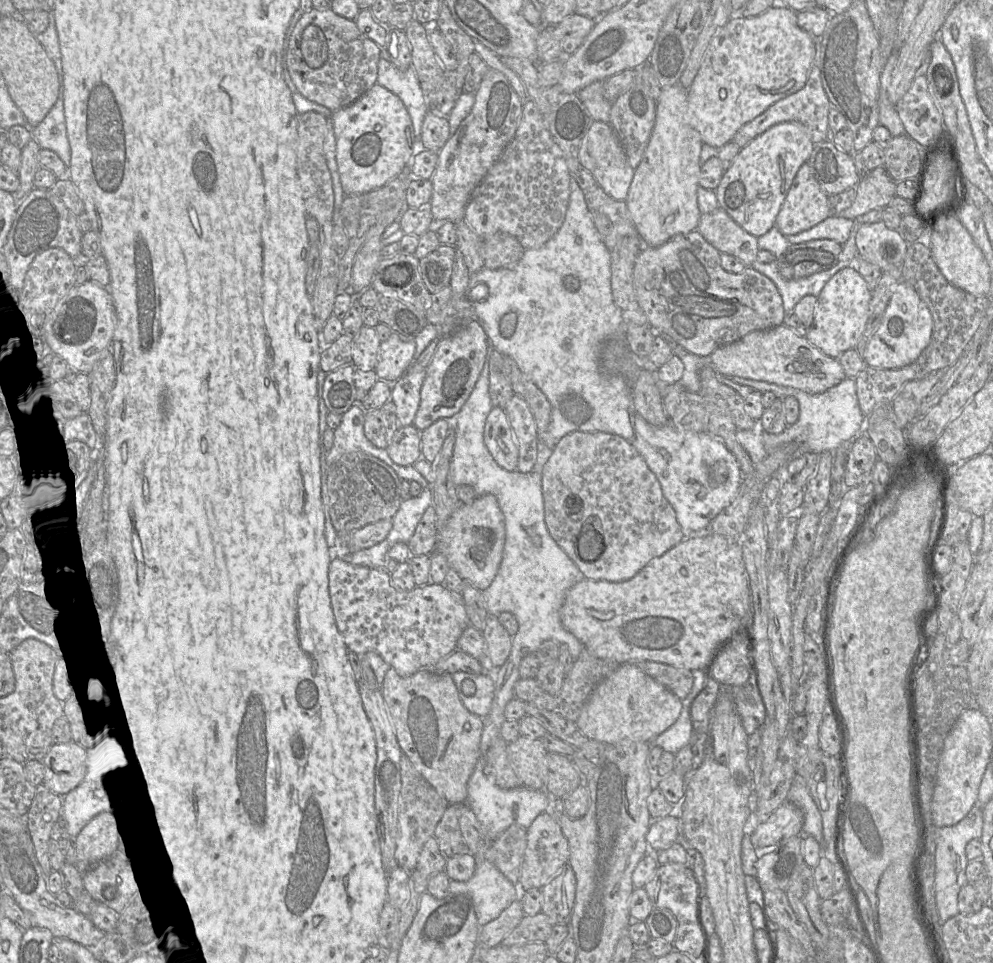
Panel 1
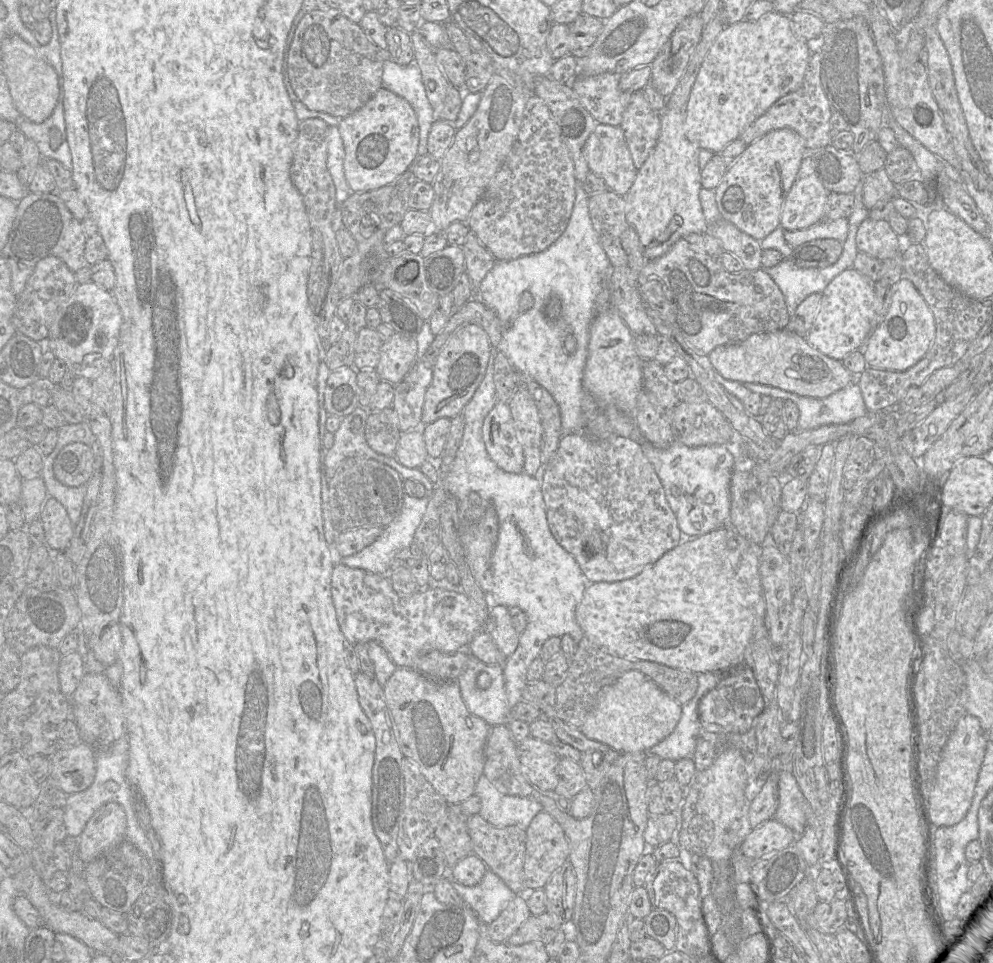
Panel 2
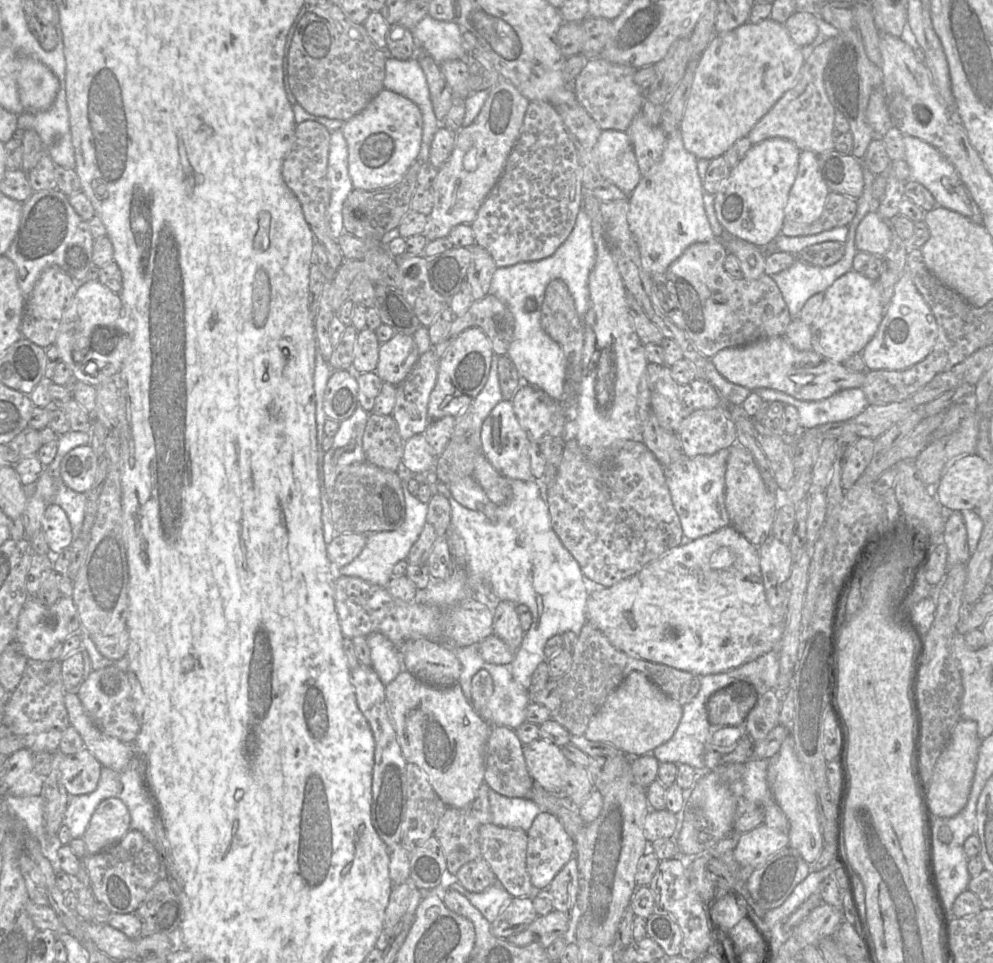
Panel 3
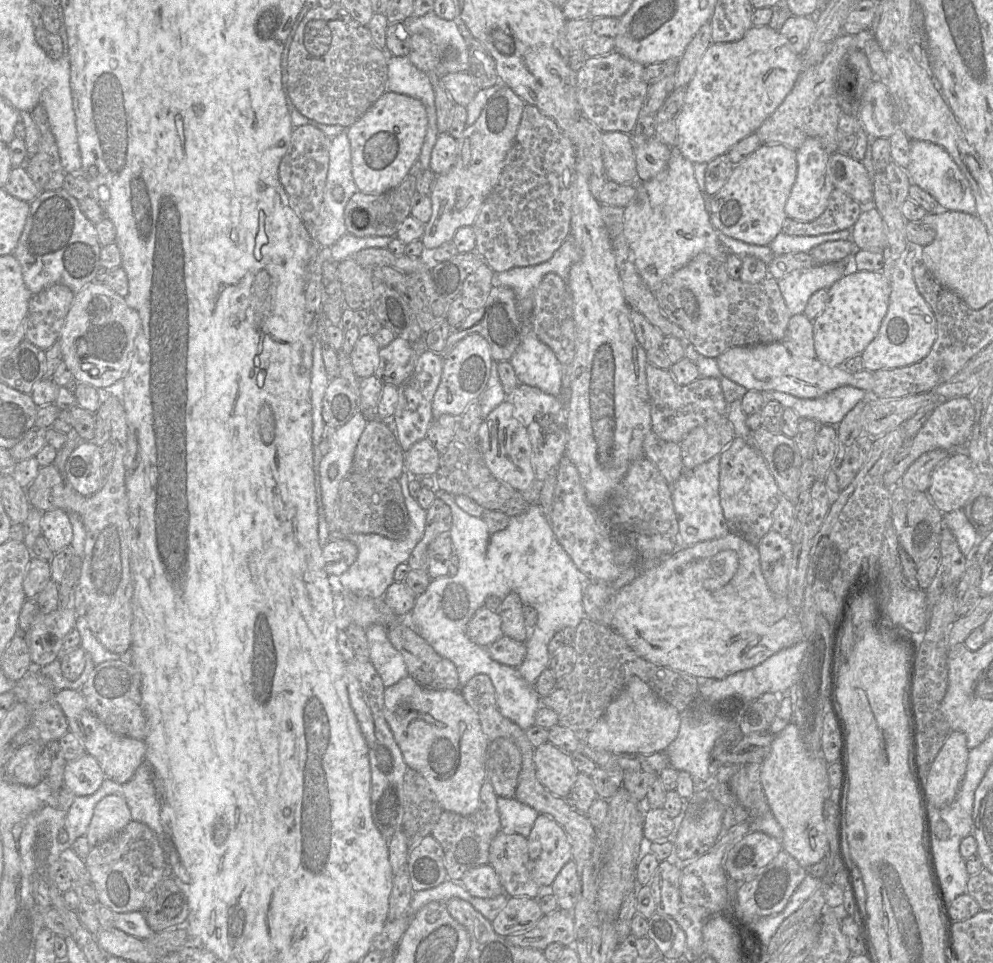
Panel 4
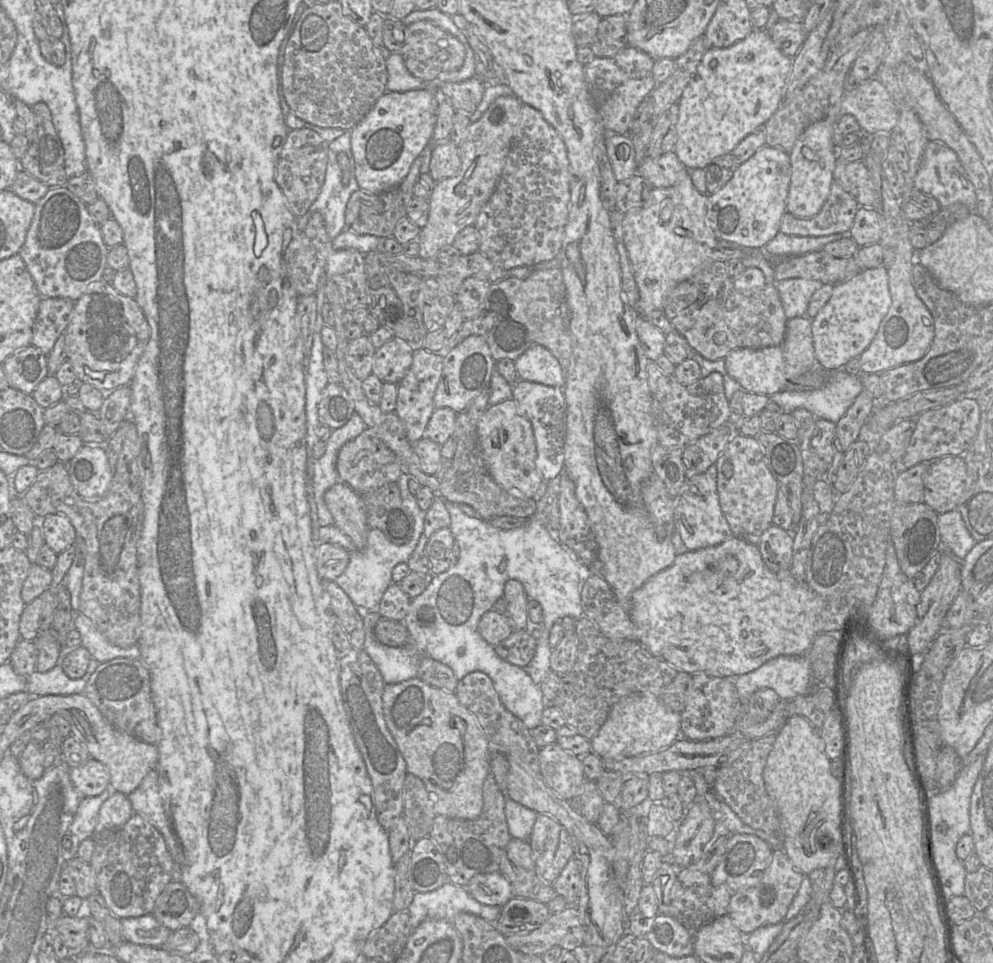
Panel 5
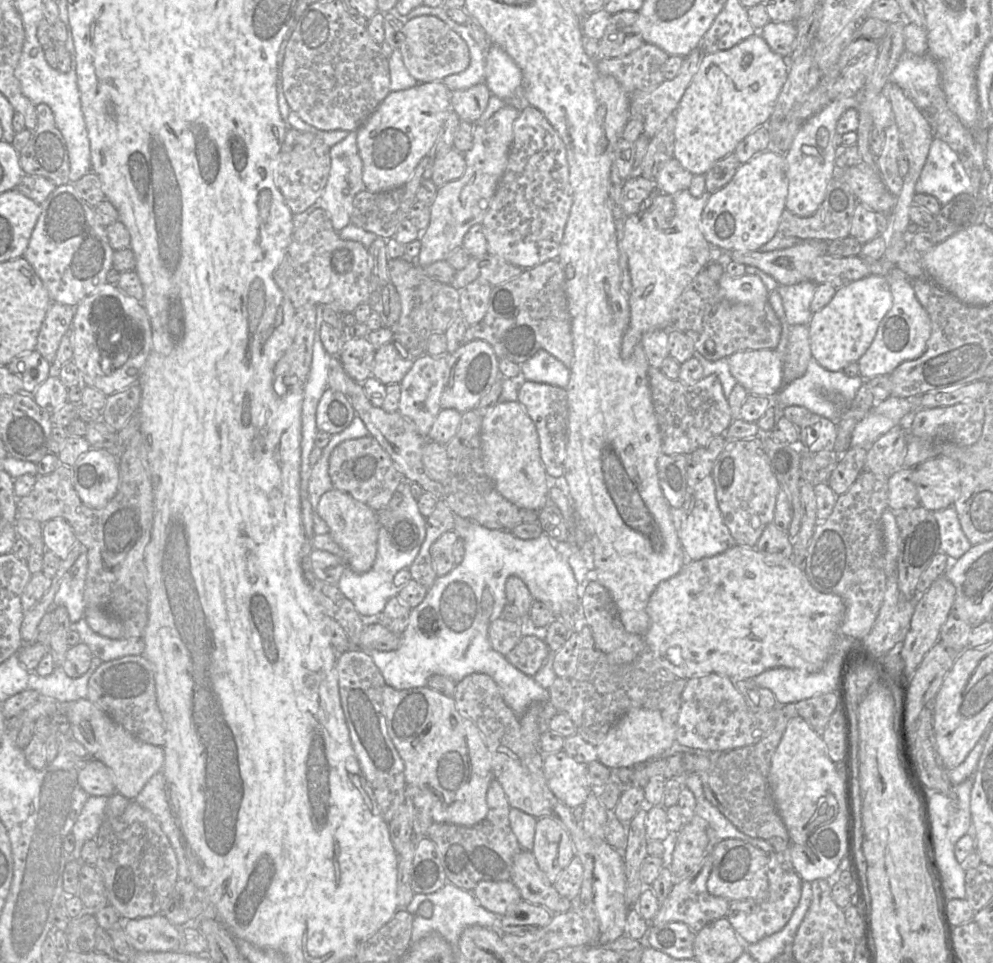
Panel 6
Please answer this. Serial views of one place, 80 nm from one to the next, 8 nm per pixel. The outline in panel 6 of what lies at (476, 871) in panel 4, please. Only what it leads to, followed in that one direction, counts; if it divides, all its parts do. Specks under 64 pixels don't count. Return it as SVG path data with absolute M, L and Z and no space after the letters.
M511 880L480 881L472 893L482 907L499 917L503 916L510 906L515 906L522 900L518 888Z

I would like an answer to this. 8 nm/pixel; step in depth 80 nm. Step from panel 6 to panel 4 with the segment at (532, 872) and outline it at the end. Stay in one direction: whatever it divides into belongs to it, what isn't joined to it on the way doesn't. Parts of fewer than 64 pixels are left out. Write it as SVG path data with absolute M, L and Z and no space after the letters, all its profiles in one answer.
M500 831L495 838L492 840L489 848L489 864L495 869L497 872L501 885L503 887L503 891L506 895L509 897L530 897L530 898L535 898L537 899L545 890L549 888L542 888L540 885L537 884L537 882L533 879L530 869L529 869L529 852L528 852L528 839L520 834L507 834L504 833L503 831Z

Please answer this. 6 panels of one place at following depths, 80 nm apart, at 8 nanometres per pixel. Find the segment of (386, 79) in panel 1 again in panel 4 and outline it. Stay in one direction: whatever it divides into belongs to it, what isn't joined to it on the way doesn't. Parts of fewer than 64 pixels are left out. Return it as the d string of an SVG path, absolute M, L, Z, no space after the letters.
M386 51L388 64L387 91L408 95L420 100L426 108L428 126L419 160L423 169L430 168L433 147L439 132L435 93L429 75L417 69L408 56L396 57Z

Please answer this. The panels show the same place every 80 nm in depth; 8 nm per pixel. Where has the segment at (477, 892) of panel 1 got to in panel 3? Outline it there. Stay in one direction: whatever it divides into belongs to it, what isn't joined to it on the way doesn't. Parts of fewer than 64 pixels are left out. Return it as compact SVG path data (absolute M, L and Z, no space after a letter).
M496 882L480 893L466 890L460 883L452 883L447 889L452 889L465 896L482 915L492 923L500 914L512 896L505 888Z

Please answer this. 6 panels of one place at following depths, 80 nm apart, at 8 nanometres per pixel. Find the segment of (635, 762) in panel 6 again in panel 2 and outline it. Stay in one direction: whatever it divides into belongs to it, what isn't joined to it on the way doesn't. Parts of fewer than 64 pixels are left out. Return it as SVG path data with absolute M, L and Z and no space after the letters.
M629 670L604 686L587 714L581 732L620 753L648 752L675 729L682 706L638 670Z

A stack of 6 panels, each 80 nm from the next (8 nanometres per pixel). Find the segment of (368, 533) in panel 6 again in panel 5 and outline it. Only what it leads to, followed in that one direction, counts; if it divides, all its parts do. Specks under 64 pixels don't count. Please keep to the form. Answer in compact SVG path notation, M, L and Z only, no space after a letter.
M338 482L324 494L324 501L334 519L334 525L344 532L358 550L367 545L371 529L361 495L343 482Z

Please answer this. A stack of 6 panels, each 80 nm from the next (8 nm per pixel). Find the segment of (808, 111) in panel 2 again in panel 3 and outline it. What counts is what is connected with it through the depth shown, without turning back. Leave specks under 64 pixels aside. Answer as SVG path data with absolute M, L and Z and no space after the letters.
M830 37L812 51L805 51L805 63L794 87L788 90L748 133L747 137L752 145L778 137L792 141L800 151L811 151L817 155L835 148L832 137L835 108L825 89L825 68L834 42L835 37Z

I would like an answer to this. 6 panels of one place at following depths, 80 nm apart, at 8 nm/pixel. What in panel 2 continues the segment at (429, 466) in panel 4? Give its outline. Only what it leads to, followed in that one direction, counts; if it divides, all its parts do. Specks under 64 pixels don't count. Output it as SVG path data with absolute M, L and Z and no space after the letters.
M422 429L402 432L394 456L401 465L408 468L419 468L430 460Z

